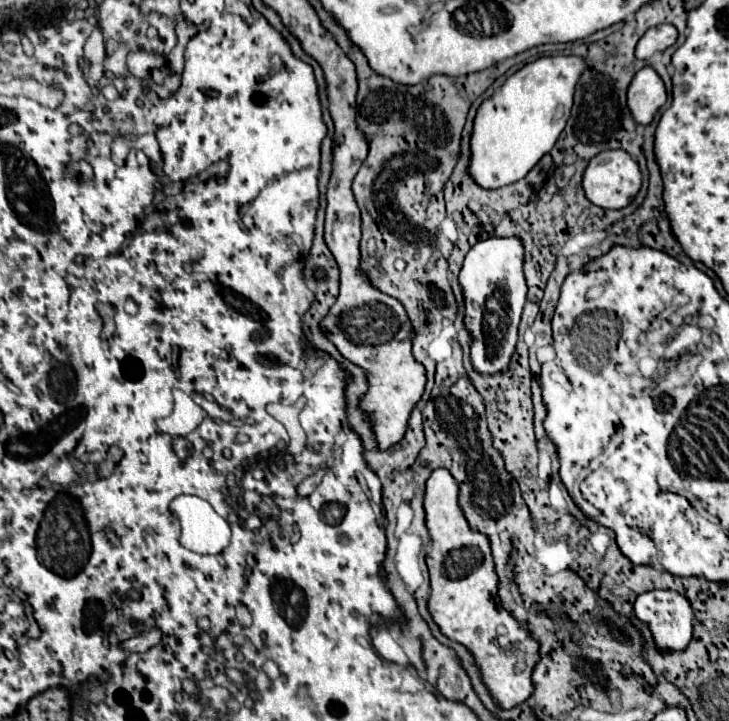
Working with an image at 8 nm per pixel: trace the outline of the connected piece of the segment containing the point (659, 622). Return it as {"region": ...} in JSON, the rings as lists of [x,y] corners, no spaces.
{"region":[[[654,589],[638,595],[634,603],[634,613],[640,621],[650,625],[650,631],[654,635],[654,641],[658,649],[670,649],[670,651],[680,651],[684,649],[690,639],[692,639],[692,621],[694,621],[694,611],[690,601],[680,595],[678,591],[670,589]]]}

